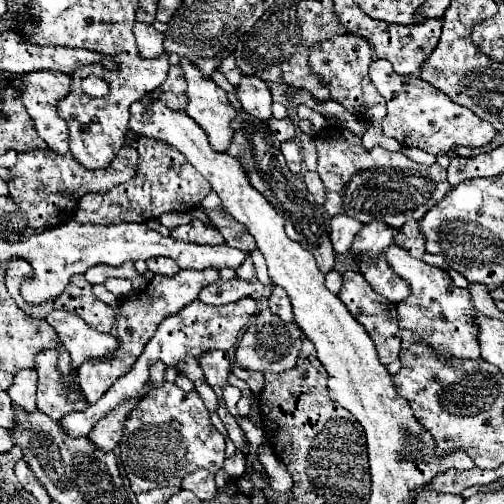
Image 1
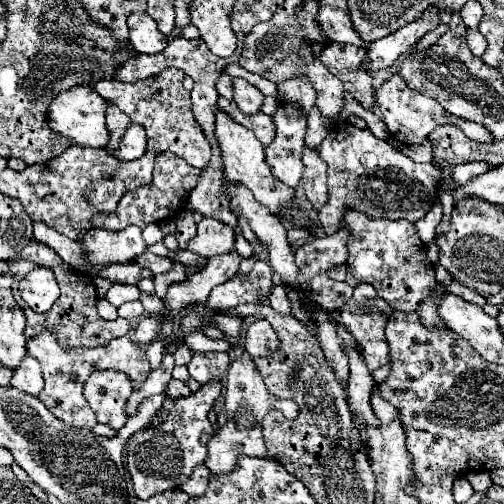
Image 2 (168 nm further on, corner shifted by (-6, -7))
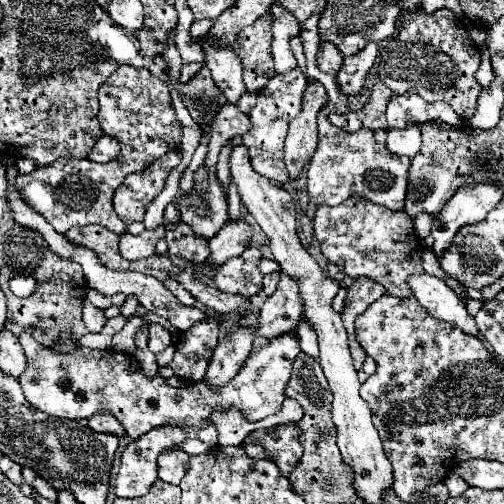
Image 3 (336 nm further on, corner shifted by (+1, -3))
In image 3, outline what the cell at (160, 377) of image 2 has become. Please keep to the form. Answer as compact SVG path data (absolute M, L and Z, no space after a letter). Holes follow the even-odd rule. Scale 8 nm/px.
M152 324L150 326L150 342L148 342L148 350L158 356L164 352L164 348L168 348L172 342L170 342L170 332L166 328L162 328L160 324Z

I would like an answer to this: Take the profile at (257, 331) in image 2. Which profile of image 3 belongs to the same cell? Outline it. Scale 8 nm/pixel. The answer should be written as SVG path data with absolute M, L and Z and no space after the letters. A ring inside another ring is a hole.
M280 272L280 282L276 292L260 308L256 336L271 339L284 334L286 330L292 332L302 316L302 310L304 304L300 304L300 292L296 288L296 280Z

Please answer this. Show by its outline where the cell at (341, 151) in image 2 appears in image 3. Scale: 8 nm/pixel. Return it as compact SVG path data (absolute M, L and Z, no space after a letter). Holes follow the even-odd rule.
M318 116L318 148L308 164L308 198L314 206L338 206L348 198L358 198L400 212L404 210L408 172L410 158L396 156L384 144L378 144L372 130L344 132Z

